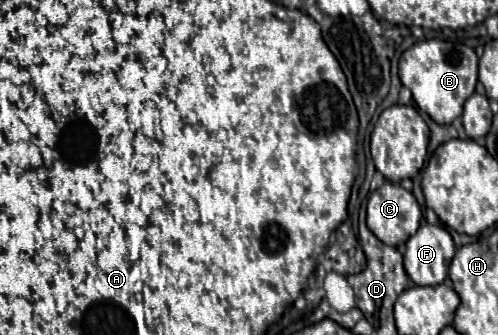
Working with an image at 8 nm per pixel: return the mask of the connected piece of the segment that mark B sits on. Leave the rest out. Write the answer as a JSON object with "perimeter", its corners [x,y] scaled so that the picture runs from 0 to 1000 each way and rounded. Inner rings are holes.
{"perimeter":[[[851,119],[823,137],[803,173],[803,239],[827,275],[839,328],[859,340],[876,370],[908,370],[928,340],[932,304],[952,281],[960,245],[960,167],[936,131],[912,131],[892,119]]]}

